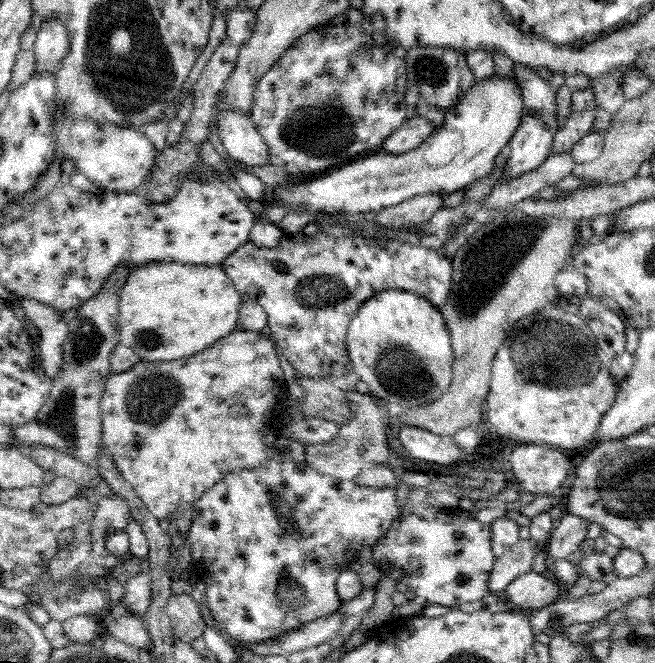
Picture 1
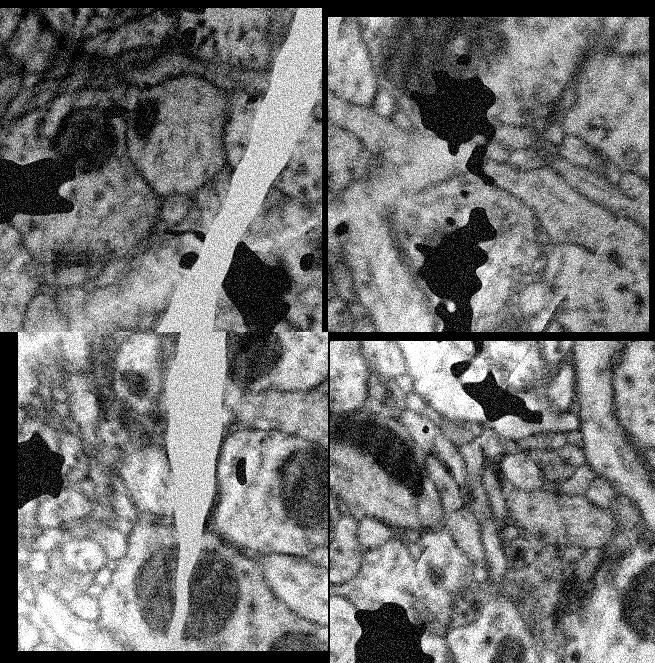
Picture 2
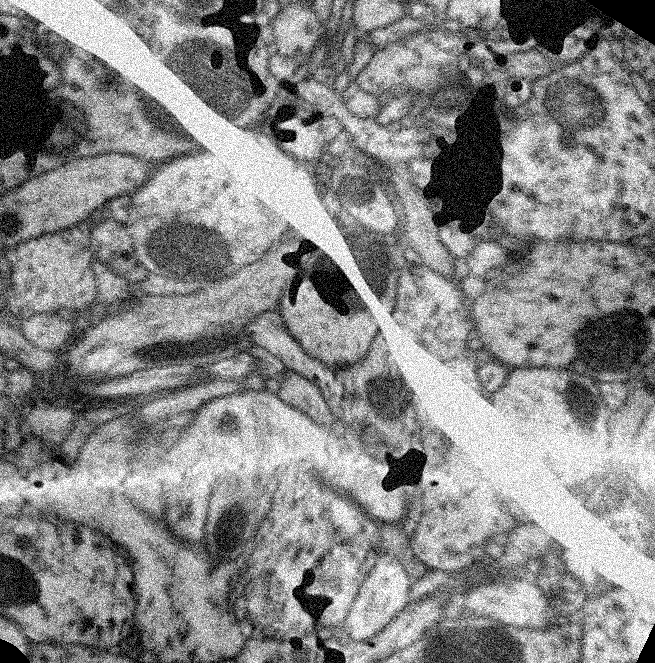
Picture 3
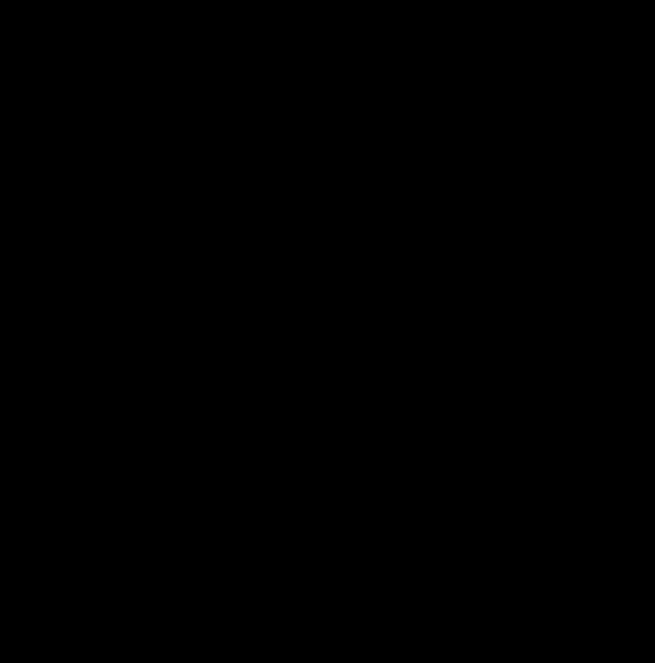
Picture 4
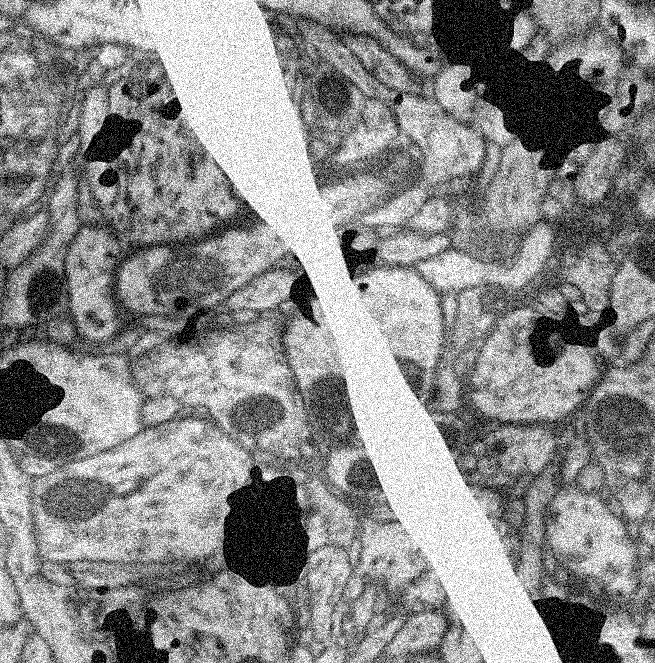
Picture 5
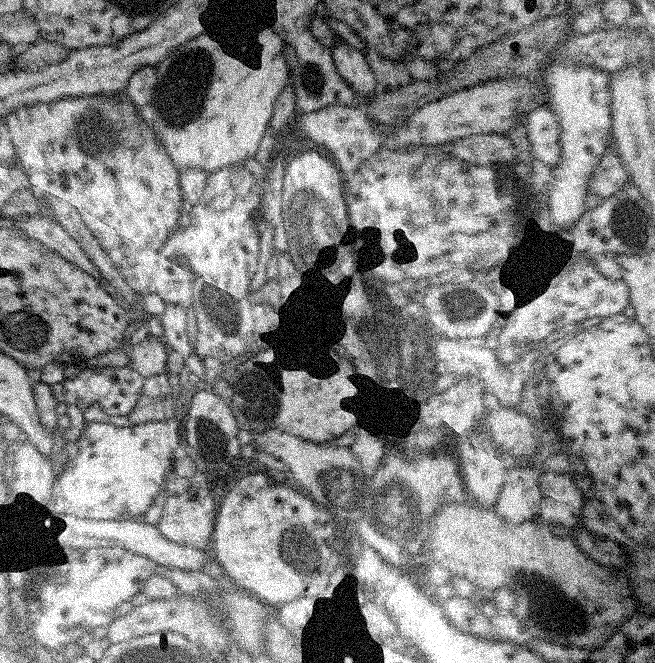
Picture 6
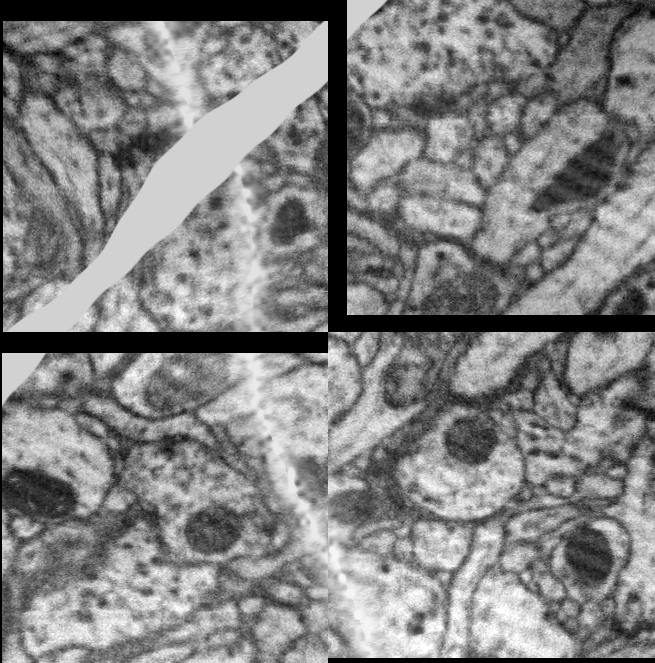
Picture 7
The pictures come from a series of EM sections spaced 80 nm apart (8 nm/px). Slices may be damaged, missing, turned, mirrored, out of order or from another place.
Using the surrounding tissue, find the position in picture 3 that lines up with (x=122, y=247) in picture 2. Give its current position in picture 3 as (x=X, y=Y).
(x=484, y=316)

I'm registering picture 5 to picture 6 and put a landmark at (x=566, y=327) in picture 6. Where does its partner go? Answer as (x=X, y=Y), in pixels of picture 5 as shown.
(x=360, y=10)

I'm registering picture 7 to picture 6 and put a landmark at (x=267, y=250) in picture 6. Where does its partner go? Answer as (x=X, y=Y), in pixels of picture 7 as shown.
(x=192, y=428)

